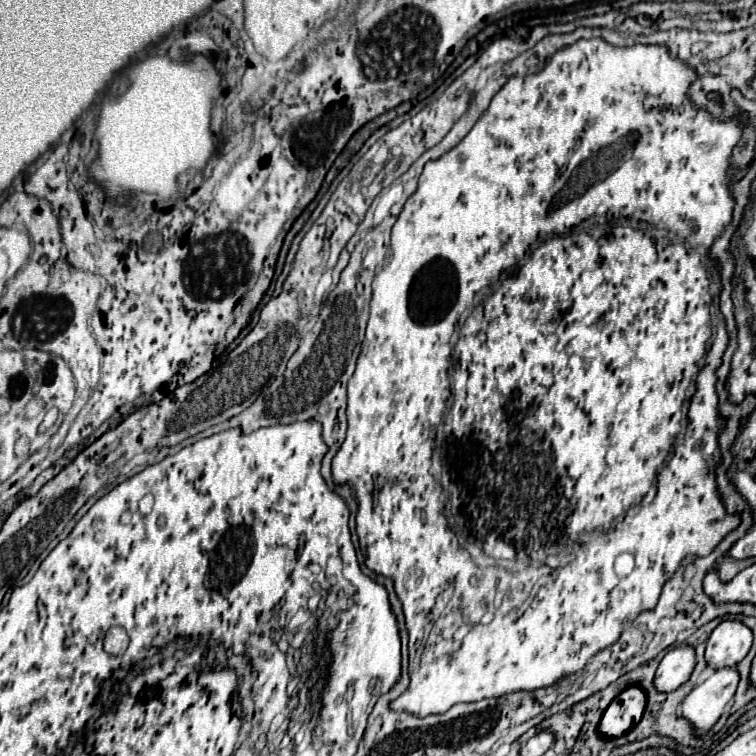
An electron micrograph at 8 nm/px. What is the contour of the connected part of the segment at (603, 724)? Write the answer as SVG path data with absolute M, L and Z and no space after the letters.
M627 688L603 712L597 732L607 740L619 738L639 724L643 710L645 710L645 692L641 692L641 688Z

